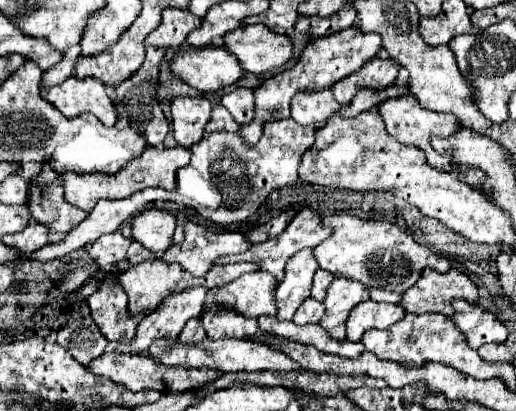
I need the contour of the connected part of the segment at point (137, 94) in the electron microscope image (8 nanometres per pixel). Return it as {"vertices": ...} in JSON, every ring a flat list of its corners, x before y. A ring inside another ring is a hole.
{"vertices":[[146,49,146,57,142,67,134,73,134,77,128,77,128,81,122,81,114,87,114,107,118,117,126,117,130,121,130,127,140,131,140,135,146,137,150,147,162,147,162,141,168,133,168,121,160,109,156,87,158,87,158,65,164,57,164,49]]}

